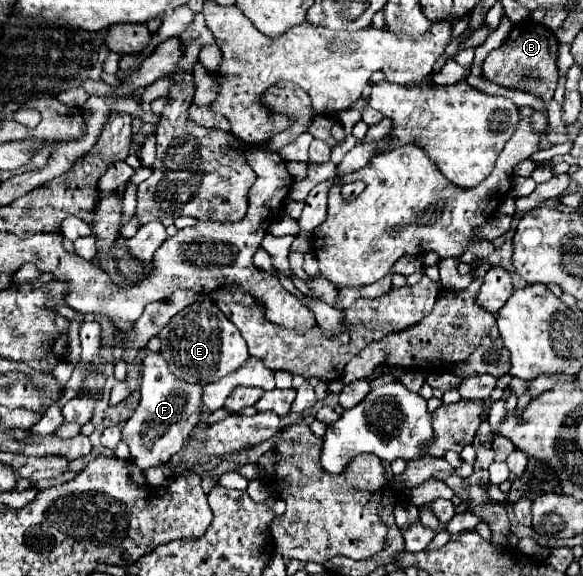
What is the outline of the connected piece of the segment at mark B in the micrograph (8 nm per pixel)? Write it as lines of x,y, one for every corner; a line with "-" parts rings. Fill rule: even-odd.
525,20
521,24
515,24
513,30
509,32
505,44
495,48
485,58
483,76
501,84
501,86
507,86
507,88
515,88
515,82
517,82
515,78
519,78
519,90
537,94
545,102
551,100
553,92
555,92
555,86
557,86
557,78
559,78
559,74
557,74
557,38
555,38
555,34
547,26
537,24
533,20
-
521,70
533,70
533,72
537,72
537,78
533,78
533,76
519,78

